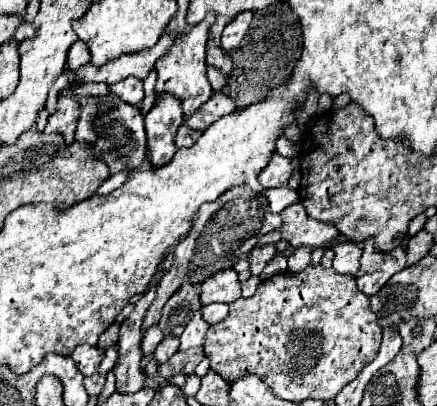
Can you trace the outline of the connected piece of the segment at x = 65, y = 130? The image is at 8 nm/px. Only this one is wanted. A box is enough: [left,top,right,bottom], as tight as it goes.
[45,100,79,144]

